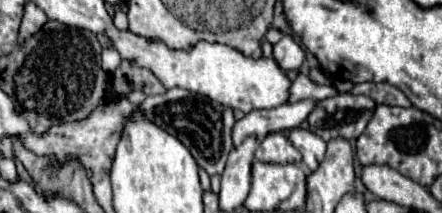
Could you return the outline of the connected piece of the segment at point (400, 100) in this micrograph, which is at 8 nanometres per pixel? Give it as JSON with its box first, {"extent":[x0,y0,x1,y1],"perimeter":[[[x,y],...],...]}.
{"extent":[352,83,412,107],"perimeter":[[[360,83],[352,89],[352,93],[364,93],[368,97],[372,97],[378,103],[386,103],[390,107],[410,107],[412,103],[406,99],[406,95],[402,91],[398,91],[398,87],[390,85],[390,83]]]}

